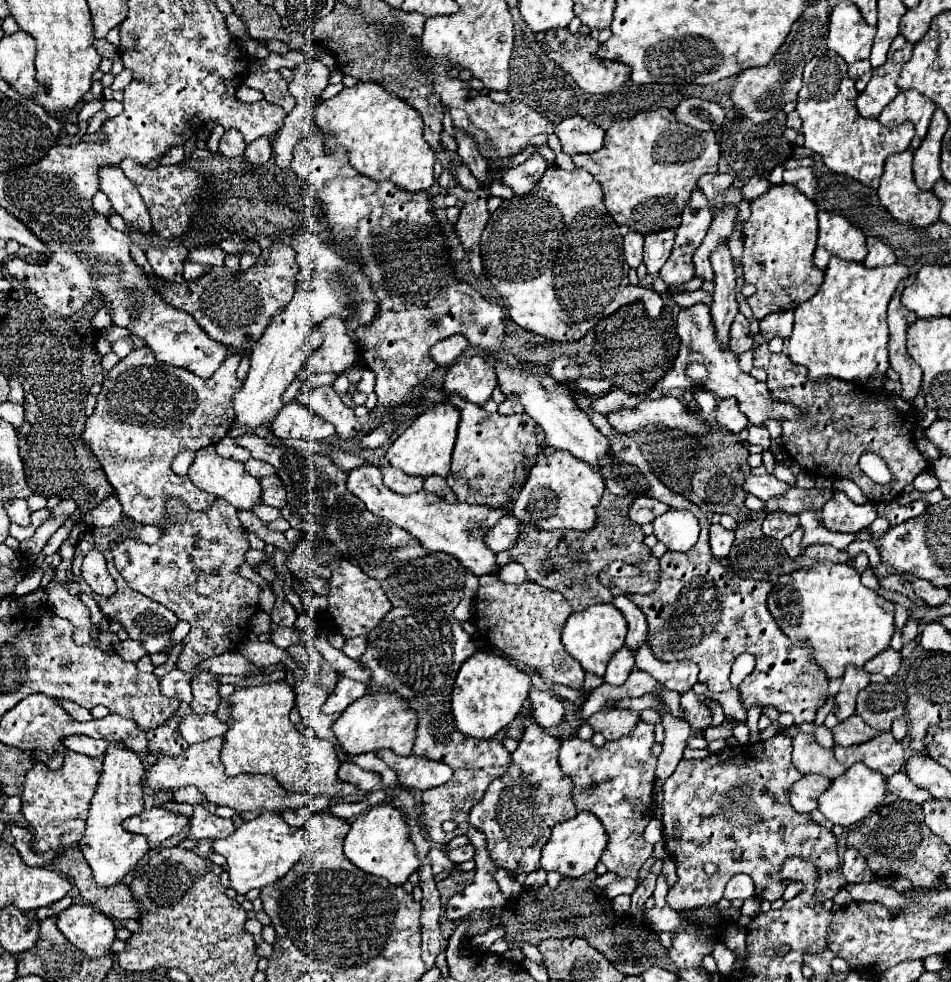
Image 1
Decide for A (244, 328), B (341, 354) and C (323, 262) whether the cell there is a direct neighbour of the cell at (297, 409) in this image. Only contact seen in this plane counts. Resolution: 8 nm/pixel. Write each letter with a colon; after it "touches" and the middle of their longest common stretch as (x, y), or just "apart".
A: apart
B: apart
C: touches (278, 413)

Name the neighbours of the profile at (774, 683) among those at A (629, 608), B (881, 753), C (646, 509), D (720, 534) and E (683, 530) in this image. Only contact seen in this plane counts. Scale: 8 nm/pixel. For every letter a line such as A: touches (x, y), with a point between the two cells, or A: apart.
A: touches (642, 614)
B: apart
C: touches (658, 500)
D: touches (710, 547)
E: touches (698, 524)

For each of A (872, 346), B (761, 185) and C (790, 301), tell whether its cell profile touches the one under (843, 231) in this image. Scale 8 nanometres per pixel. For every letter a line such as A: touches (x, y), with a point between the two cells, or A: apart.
A: touches (843, 259)
B: apart
C: touches (816, 243)

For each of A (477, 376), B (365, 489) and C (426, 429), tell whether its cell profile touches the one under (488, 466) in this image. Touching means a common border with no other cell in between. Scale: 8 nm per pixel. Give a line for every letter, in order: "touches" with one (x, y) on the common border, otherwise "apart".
A: touches (459, 397)
B: touches (507, 490)
C: touches (457, 431)

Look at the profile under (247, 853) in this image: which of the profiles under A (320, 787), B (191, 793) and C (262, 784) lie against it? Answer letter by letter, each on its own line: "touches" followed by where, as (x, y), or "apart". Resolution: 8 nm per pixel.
A: apart
B: apart
C: touches (270, 810)

